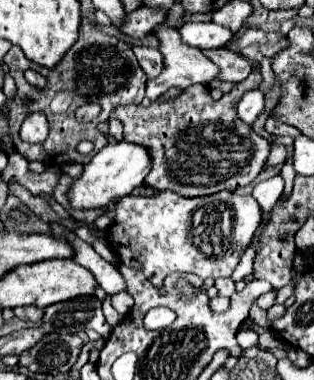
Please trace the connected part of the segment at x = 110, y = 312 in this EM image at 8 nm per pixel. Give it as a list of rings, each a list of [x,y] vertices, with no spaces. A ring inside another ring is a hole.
[[[107,296],[107,300],[103,302],[103,312],[105,312],[105,318],[107,318],[107,322],[109,322],[111,326],[117,326],[117,322],[123,320],[123,316],[111,306],[111,298],[109,298],[109,296]]]

